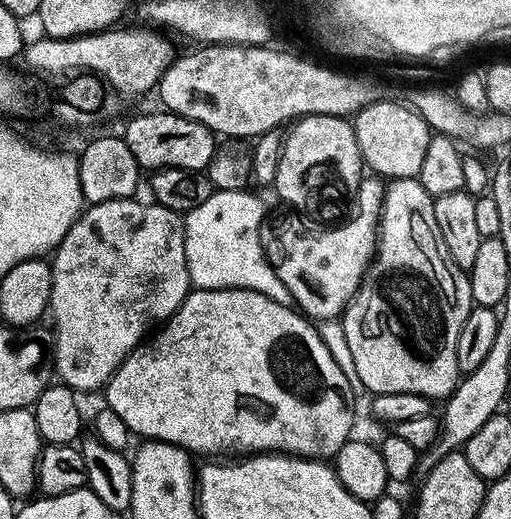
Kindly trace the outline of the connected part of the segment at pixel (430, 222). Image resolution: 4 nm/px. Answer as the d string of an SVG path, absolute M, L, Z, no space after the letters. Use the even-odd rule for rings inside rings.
M396 178L385 187L382 196L382 217L378 219L378 244L374 248L374 257L370 267L358 285L358 291L350 297L350 302L340 315L344 328L344 340L348 340L348 349L352 352L352 364L356 364L356 376L360 376L362 390L371 394L387 394L388 392L408 392L416 396L424 396L431 400L445 400L457 388L460 371L456 364L456 340L460 336L460 328L464 328L464 320L468 320L470 311L474 309L474 297L470 287L470 276L465 270L459 270L446 256L444 240L440 236L440 224L436 224L434 199L422 187L417 178Z

